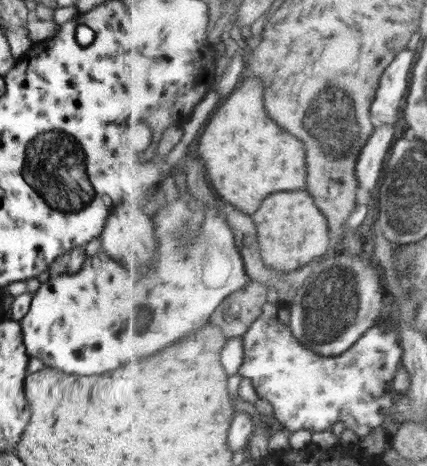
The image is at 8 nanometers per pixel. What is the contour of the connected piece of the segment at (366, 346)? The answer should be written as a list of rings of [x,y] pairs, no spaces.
[[[267,302],[263,306],[263,314],[244,331],[245,359],[238,373],[241,377],[249,378],[259,397],[275,407],[275,418],[283,427],[294,432],[302,429],[325,431],[341,421],[363,440],[375,428],[385,425],[400,396],[394,387],[394,380],[398,376],[399,368],[403,366],[403,356],[406,353],[400,341],[400,331],[394,322],[383,321],[375,325],[349,351],[338,356],[325,357],[315,353],[314,349],[307,349],[295,337],[293,330],[289,333],[289,327],[277,323],[277,315],[291,315],[289,311],[279,309],[277,304],[278,302]]]

